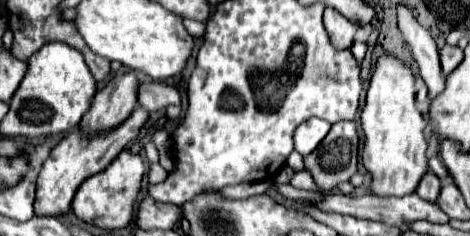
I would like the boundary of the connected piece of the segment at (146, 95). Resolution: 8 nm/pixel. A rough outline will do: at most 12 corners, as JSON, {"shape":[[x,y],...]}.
{"shape":[[143,82],[139,102],[149,112],[181,104],[179,90],[163,82]]}

